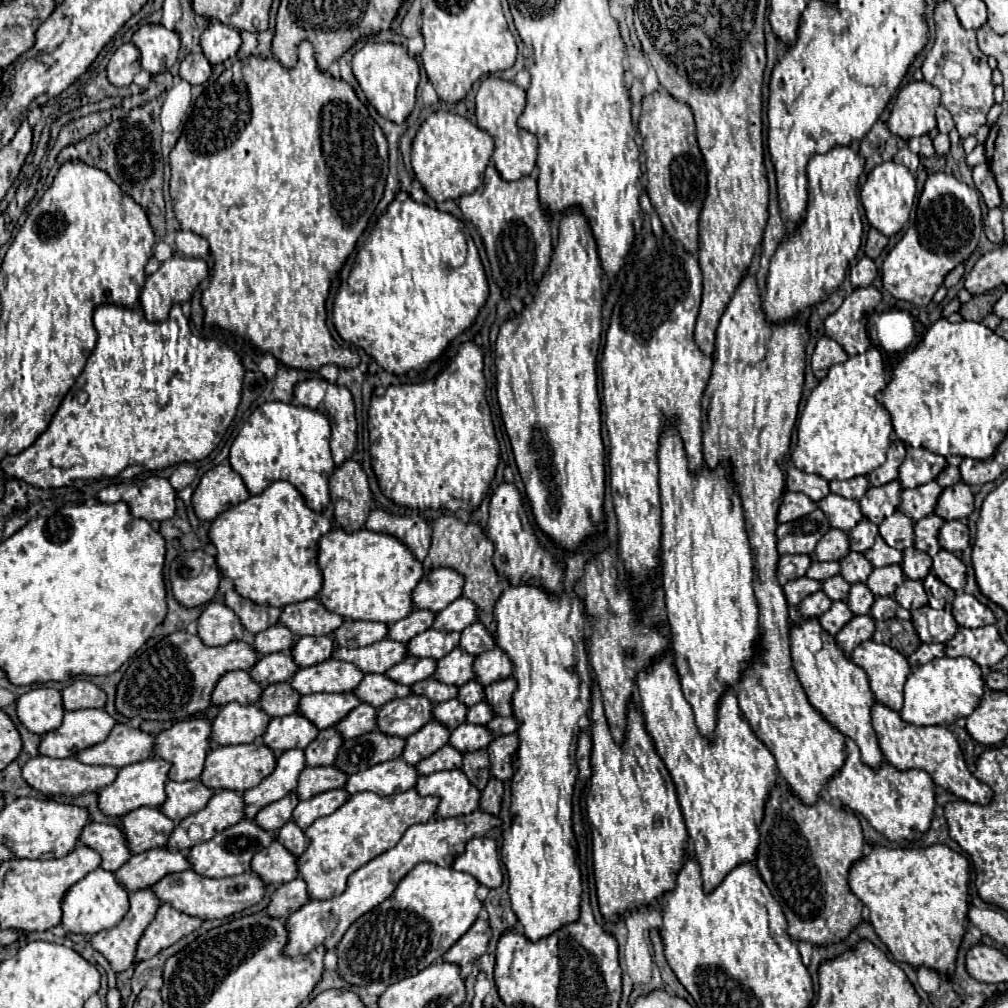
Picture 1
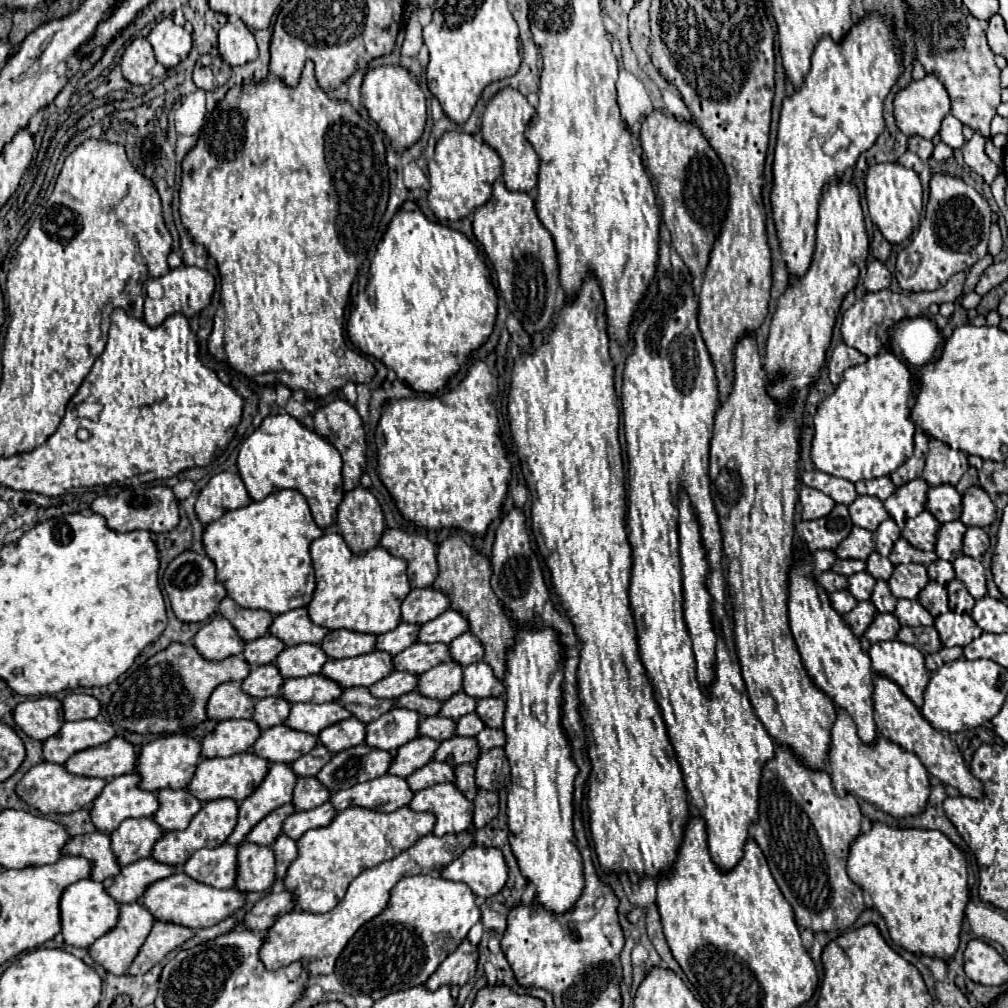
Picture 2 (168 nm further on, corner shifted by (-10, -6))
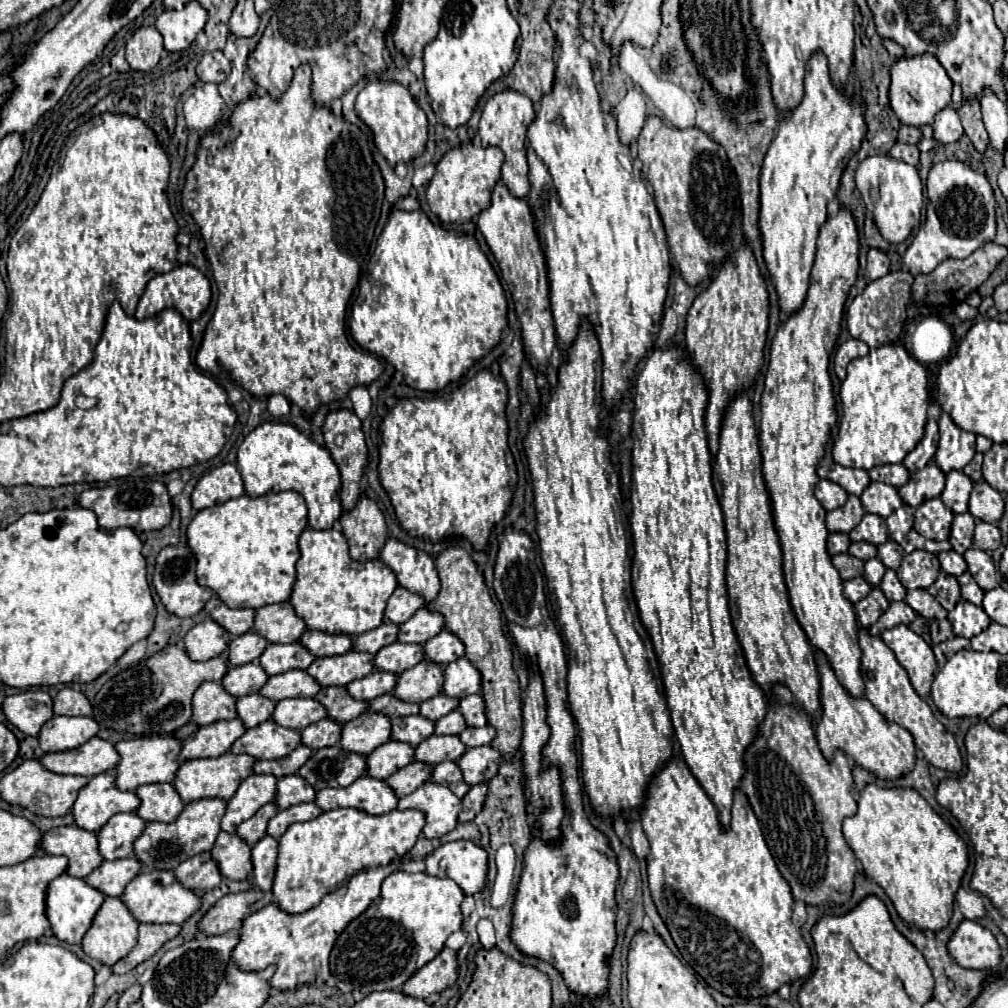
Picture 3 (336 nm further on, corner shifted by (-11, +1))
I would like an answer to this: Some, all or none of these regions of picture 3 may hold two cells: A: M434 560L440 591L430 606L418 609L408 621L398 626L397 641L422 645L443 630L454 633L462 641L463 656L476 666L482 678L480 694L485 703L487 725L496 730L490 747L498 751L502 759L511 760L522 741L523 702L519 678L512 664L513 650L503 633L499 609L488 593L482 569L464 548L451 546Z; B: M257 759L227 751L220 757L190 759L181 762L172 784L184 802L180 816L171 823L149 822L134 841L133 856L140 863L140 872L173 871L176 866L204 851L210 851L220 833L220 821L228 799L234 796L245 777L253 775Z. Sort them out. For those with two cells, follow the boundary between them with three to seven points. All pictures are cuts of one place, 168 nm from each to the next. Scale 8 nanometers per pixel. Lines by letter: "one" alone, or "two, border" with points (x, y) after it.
A: two, border (426, 607), (434, 610), (441, 616), (444, 629)
B: two, border (226, 801), (222, 798), (206, 797), (191, 800), (184, 804)

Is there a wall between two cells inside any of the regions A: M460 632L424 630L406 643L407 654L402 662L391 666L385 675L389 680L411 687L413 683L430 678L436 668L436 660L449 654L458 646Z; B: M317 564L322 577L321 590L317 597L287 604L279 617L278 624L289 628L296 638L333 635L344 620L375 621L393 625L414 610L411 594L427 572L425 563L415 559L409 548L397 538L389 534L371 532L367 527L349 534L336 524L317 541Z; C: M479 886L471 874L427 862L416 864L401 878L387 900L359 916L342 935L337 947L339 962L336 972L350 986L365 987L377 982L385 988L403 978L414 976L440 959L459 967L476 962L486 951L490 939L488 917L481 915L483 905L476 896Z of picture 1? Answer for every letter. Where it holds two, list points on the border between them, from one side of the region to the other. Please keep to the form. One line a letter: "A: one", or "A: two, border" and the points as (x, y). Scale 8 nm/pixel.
A: two, border (408, 655), (430, 657), (435, 661)
B: two, border (317, 597), (317, 600), (328, 611), (337, 613), (344, 619)
C: two, border (481, 915), (448, 948), (442, 958)

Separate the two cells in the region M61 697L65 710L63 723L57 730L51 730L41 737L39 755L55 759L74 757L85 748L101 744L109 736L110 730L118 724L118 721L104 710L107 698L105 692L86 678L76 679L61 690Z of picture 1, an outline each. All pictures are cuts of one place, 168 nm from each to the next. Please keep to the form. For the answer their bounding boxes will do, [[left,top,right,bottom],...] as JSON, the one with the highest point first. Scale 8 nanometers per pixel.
[[61,679,107,711],[39,709,118,759]]

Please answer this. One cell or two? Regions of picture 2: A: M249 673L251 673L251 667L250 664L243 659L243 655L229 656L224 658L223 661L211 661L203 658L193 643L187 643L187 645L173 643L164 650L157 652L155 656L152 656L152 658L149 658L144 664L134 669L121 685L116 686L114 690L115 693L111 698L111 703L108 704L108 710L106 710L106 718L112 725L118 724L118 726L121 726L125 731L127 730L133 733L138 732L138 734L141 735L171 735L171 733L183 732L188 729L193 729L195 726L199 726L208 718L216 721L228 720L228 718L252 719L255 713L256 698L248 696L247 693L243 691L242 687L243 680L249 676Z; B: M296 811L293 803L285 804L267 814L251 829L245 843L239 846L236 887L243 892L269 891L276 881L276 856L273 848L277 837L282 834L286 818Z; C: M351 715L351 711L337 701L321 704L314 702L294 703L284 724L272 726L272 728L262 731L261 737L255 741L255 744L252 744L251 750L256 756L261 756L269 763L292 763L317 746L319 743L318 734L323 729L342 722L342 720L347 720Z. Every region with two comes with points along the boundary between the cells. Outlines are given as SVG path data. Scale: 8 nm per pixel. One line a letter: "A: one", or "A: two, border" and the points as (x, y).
A: two, border (241, 683), (234, 680), (223, 681), (210, 694), (206, 703), (206, 715), (208, 717)
B: two, border (245, 842), (251, 841), (272, 847)
C: two, border (284, 724), (294, 729), (308, 731), (317, 735)

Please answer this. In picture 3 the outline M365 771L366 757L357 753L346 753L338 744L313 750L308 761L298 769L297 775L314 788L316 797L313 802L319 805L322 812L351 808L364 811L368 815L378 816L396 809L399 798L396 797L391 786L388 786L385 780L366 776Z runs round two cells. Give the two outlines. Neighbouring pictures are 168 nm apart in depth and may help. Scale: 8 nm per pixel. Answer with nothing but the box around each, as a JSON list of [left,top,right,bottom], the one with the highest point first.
[[297,744,366,792],[313,774,399,816]]

